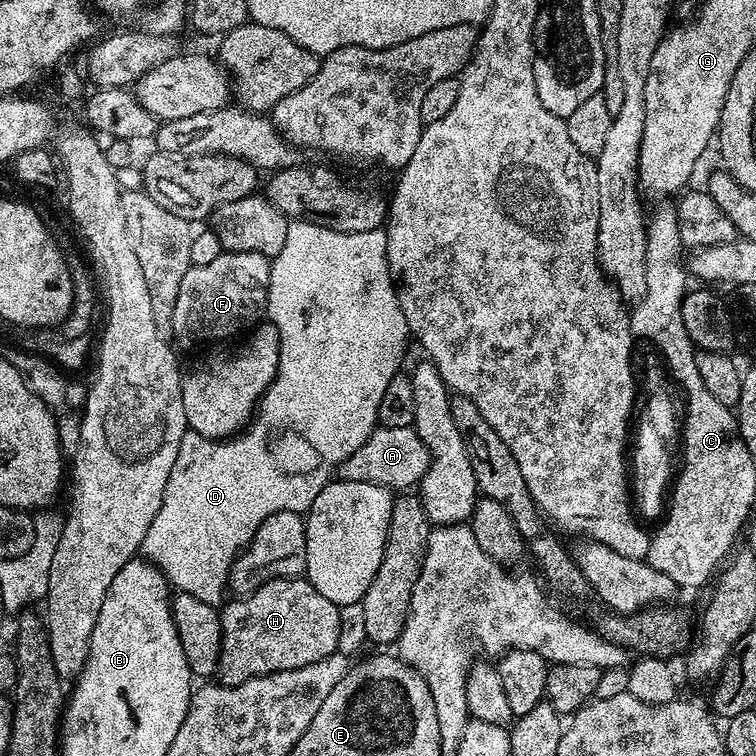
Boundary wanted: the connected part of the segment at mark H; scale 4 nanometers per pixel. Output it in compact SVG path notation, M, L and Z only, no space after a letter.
M306 578L266 580L243 598L236 599L240 600L229 599L219 609L224 637L220 643L218 680L226 688L238 686L250 678L310 666L333 656L341 647L341 605L318 594Z

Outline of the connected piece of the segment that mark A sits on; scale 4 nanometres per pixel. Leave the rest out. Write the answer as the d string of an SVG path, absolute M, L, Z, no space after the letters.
M409 426L407 428L385 428L377 427L366 438L366 442L362 442L362 446L358 450L354 450L354 454L350 454L350 458L346 458L343 464L339 465L338 476L342 480L361 480L362 482L370 482L371 484L382 484L389 489L404 488L400 490L408 490L411 486L419 485L420 479L426 474L428 469L428 451L418 438L415 428Z

